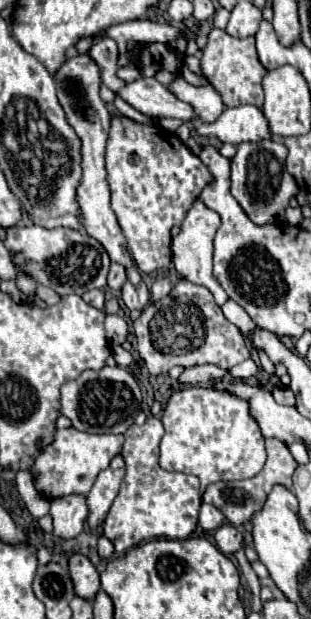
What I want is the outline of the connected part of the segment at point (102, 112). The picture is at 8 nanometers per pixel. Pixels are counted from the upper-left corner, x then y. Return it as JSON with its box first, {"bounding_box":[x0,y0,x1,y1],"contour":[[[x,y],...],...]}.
{"bounding_box":[56,53,150,311],"contour":[[[82,53],[74,59],[68,59],[56,73],[56,85],[58,85],[58,101],[62,109],[66,111],[68,123],[74,127],[76,135],[82,139],[82,183],[78,187],[78,203],[80,203],[80,217],[84,223],[84,229],[88,235],[92,235],[96,241],[102,243],[106,253],[110,255],[110,261],[122,265],[126,269],[128,281],[122,287],[122,301],[130,311],[142,311],[150,301],[150,291],[146,283],[142,281],[136,263],[132,261],[128,249],[126,249],[126,237],[118,225],[118,219],[110,207],[110,189],[106,181],[106,167],[104,167],[104,153],[106,153],[106,137],[108,137],[108,123],[110,115],[106,111],[104,101],[98,95],[100,89],[100,69],[92,61],[88,53]]]}

